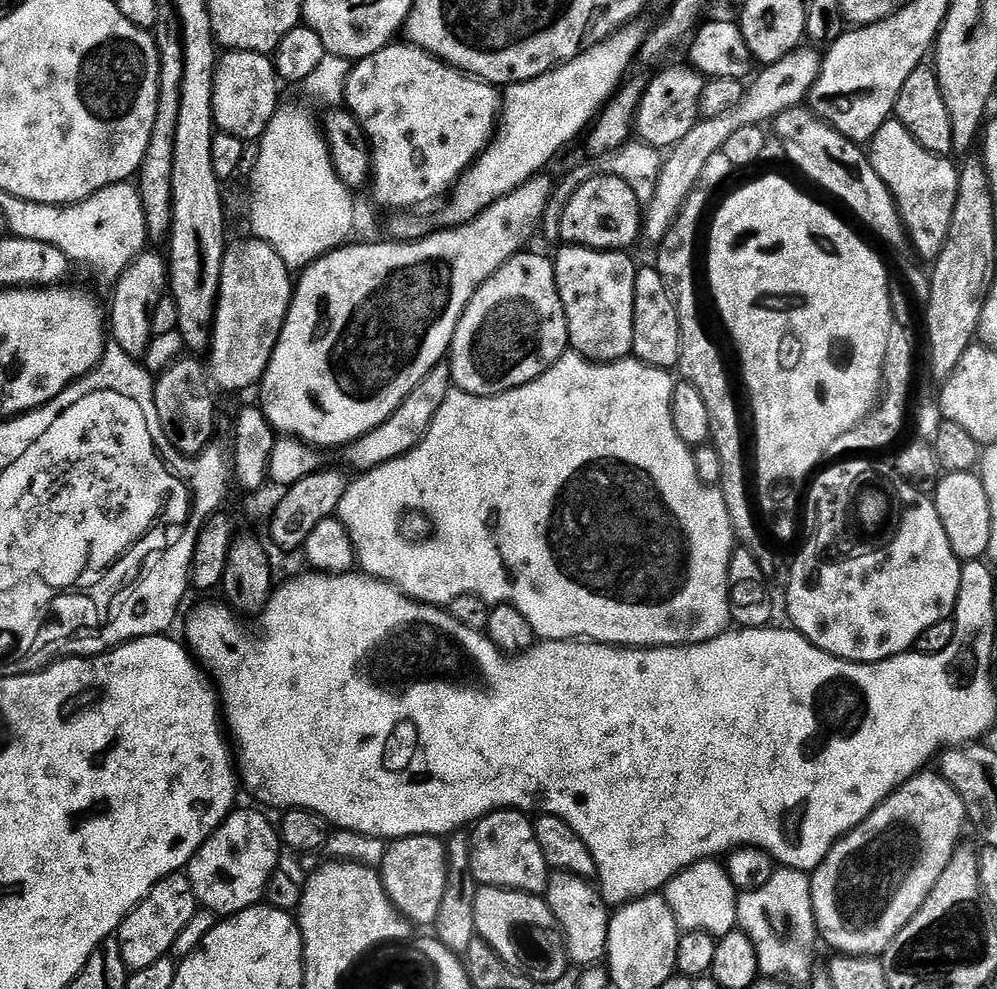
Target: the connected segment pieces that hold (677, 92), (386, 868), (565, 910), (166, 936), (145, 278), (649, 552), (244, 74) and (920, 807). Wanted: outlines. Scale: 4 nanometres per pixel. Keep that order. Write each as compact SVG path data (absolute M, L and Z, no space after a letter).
M689 66L668 68L652 81L647 81L640 104L636 108L634 132L639 143L648 144L657 150L670 150L696 124L700 92L706 83L705 77Z
M402 836L384 849L384 861L378 866L380 880L393 907L413 925L435 925L438 906L446 890L448 849L439 836Z
M553 871L548 881L546 899L556 919L556 927L564 938L564 950L573 965L596 966L605 959L608 950L609 905L587 879L569 872Z
M187 875L167 876L156 883L148 897L120 923L114 936L120 944L122 962L126 962L129 973L143 970L145 966L158 962L158 958L169 955L178 934L182 934L182 926L194 918L196 911L198 901Z
M145 250L136 257L132 264L121 274L112 293L112 326L110 322L111 339L126 354L133 358L145 355L149 344L153 339L152 311L158 301L164 297L170 288L170 269L167 259L151 250Z
M567 351L554 366L550 366L538 378L526 382L509 392L503 392L497 396L471 396L469 392L459 390L450 390L438 406L438 414L434 414L434 422L426 430L426 434L409 450L405 456L394 458L382 466L372 468L370 471L357 475L349 483L346 494L342 494L342 502L338 506L336 516L348 532L348 538L352 543L352 549L356 552L356 564L359 571L365 576L371 576L374 580L382 580L386 584L410 597L411 600L417 600L420 604L431 604L433 606L451 606L454 598L462 595L476 596L483 600L489 606L498 604L511 604L526 618L526 622L532 627L533 633L541 641L545 640L567 640L569 642L588 641L597 644L610 644L617 648L675 648L677 646L687 646L689 644L703 644L705 640L713 640L716 636L721 636L729 631L733 623L731 614L731 602L729 600L728 571L730 570L731 558L734 549L737 547L736 535L730 526L730 514L726 510L726 502L719 487L703 484L698 478L698 472L695 469L695 458L693 449L674 430L674 418L672 417L672 395L676 389L673 373L666 368L655 368L649 364L644 364L641 360L635 358L625 358L616 360L612 364L598 364L579 352Z
M225 51L217 59L214 74L214 122L217 129L226 134L234 134L234 138L245 142L259 141L281 107L280 87L282 84L276 75L275 63L265 53Z
M925 770L911 776L901 788L897 788L895 792L890 793L855 830L849 832L847 836L841 836L833 844L832 849L828 852L828 857L816 867L815 872L811 873L816 931L822 937L823 943L825 940L830 947L836 948L832 950L845 956L871 956L876 958L886 951L892 939L910 922L910 918L914 918L914 914L918 914L922 902L926 902L926 898L930 894L930 890L934 890L938 878L942 878L942 870L946 870L946 866L950 866L952 856L961 847L960 835L963 834L964 828L966 829L967 819L968 812L964 809L964 803L958 794L958 790L954 790L954 786L950 786L950 782L946 782L939 771Z

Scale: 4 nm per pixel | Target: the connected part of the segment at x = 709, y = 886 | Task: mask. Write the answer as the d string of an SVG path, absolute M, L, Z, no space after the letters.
M705 858L681 870L663 889L662 895L670 910L674 910L681 933L709 932L719 938L737 931L738 889L727 876L723 865L715 859Z

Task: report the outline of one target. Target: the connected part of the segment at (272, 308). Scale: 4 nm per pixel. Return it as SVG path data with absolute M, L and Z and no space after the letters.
M255 238L247 239L236 240L233 244L231 241L224 249L220 295L216 298L216 319L212 322L210 351L207 353L208 360L206 359L206 371L211 383L224 392L240 392L251 384L252 387L259 385L274 354L274 346L282 334L294 291L294 276L286 262L282 262L282 258L278 258L278 254L274 254L274 250L266 242Z

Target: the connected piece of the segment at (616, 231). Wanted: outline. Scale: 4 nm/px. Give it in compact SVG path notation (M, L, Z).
M598 174L592 181L586 182L572 198L570 198L569 204L565 208L565 213L562 214L561 228L560 228L560 239L565 245L568 246L579 246L581 248L598 248L601 250L628 250L631 249L631 244L635 240L639 239L639 236L642 232L642 205L640 204L638 198L635 197L635 194L630 190L630 186L626 184L621 178L614 176L607 176Z

